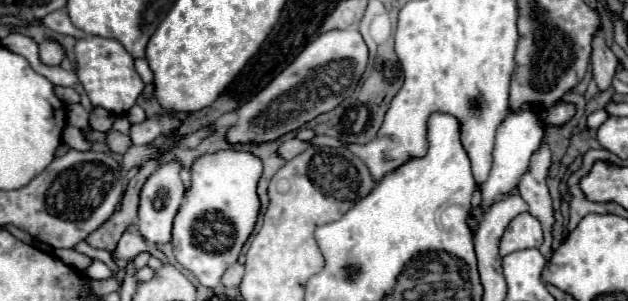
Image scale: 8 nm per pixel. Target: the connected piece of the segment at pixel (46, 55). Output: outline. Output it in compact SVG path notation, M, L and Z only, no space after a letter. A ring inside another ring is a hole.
M45 40L43 44L39 44L39 58L41 58L43 64L47 64L47 66L59 66L63 56L65 56L65 52L63 52L63 46L59 42Z

